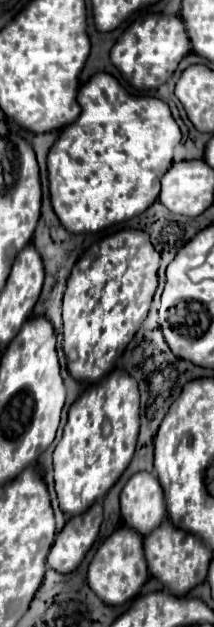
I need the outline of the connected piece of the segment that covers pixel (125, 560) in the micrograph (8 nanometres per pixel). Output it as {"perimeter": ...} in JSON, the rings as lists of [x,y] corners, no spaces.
{"perimeter":[[[118,528],[112,536],[108,536],[102,546],[96,550],[90,568],[88,568],[88,586],[110,606],[120,606],[128,600],[132,600],[142,584],[148,580],[148,568],[142,548],[144,538],[140,534],[134,534],[130,528]]]}

